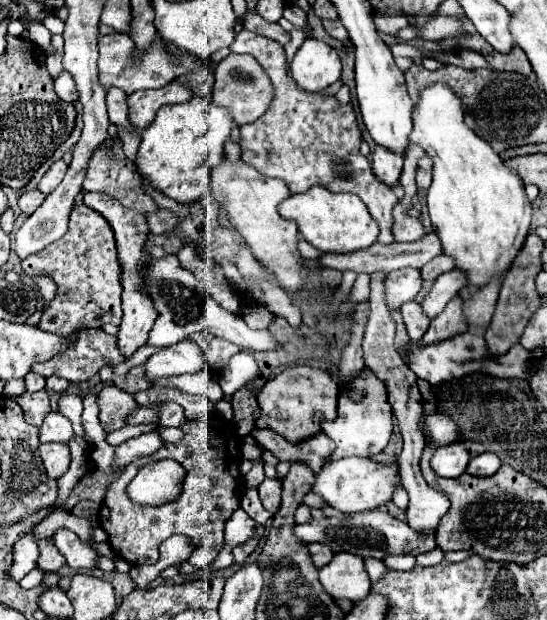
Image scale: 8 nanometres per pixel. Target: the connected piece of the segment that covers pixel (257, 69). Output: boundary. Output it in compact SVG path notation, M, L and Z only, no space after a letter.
M231 52L227 58L223 58L219 62L217 82L215 82L215 88L211 92L211 102L221 106L221 108L227 108L235 124L243 126L243 124L249 124L249 122L257 120L257 116L261 116L269 108L271 100L273 100L271 80L253 56Z

